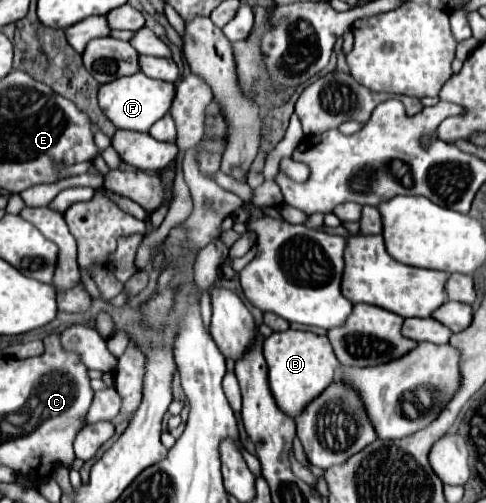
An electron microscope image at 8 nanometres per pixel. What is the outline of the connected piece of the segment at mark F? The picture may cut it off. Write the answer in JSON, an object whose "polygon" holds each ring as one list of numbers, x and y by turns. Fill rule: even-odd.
{"polygon":[[136,73,128,79,116,79,116,83,102,85,98,91,98,103,104,115,118,129,128,129,138,133,148,133,150,127,170,111,172,101,174,101,174,85,166,81,154,81,144,73]]}

